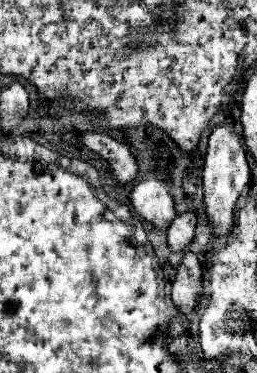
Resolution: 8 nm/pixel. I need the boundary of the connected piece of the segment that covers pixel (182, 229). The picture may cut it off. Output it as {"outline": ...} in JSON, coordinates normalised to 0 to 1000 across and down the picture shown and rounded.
{"outline":[[[728,566],[712,576],[689,576],[665,592],[665,603],[650,614],[650,646],[658,646],[665,673],[712,673],[743,651],[759,598],[767,598],[767,571],[759,566]]]}

